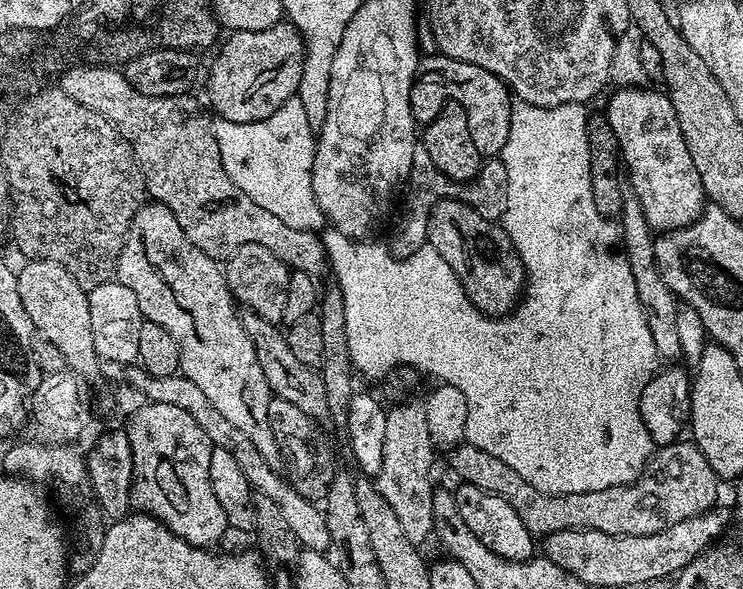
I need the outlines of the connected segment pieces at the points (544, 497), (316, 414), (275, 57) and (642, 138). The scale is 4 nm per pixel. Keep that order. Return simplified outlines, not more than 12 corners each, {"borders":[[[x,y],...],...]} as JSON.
{"borders":[[[464,442],[452,468],[540,536],[653,536],[702,516],[718,477],[694,443],[631,484],[550,496]],[[241,315],[277,399],[314,422],[330,414],[321,375],[295,358],[281,329]],[[281,22],[233,31],[208,72],[231,124],[270,118],[300,91],[306,49]],[[624,86],[606,119],[646,224],[697,220],[706,195],[670,98]]]}

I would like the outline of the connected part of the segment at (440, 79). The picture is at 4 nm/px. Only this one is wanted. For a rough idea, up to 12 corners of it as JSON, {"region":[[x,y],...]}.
{"region":[[419,61],[410,106],[417,125],[442,105],[466,110],[474,146],[503,153],[513,97],[477,64]]}

